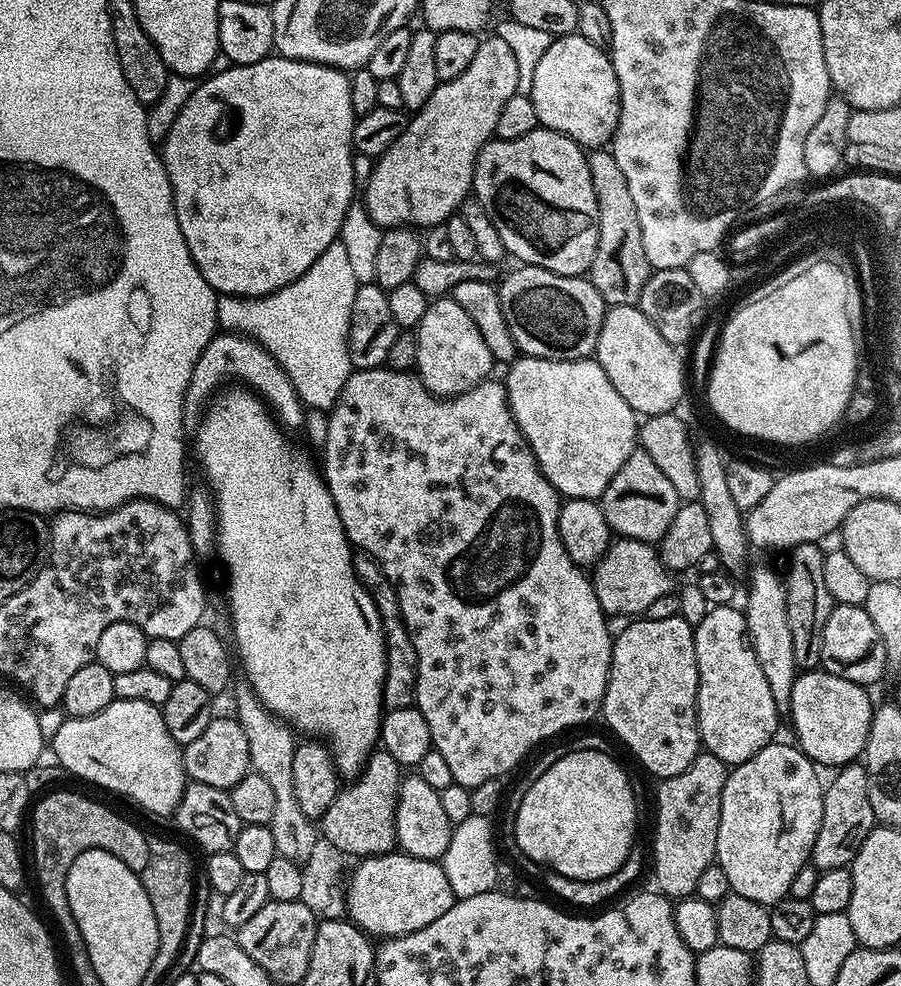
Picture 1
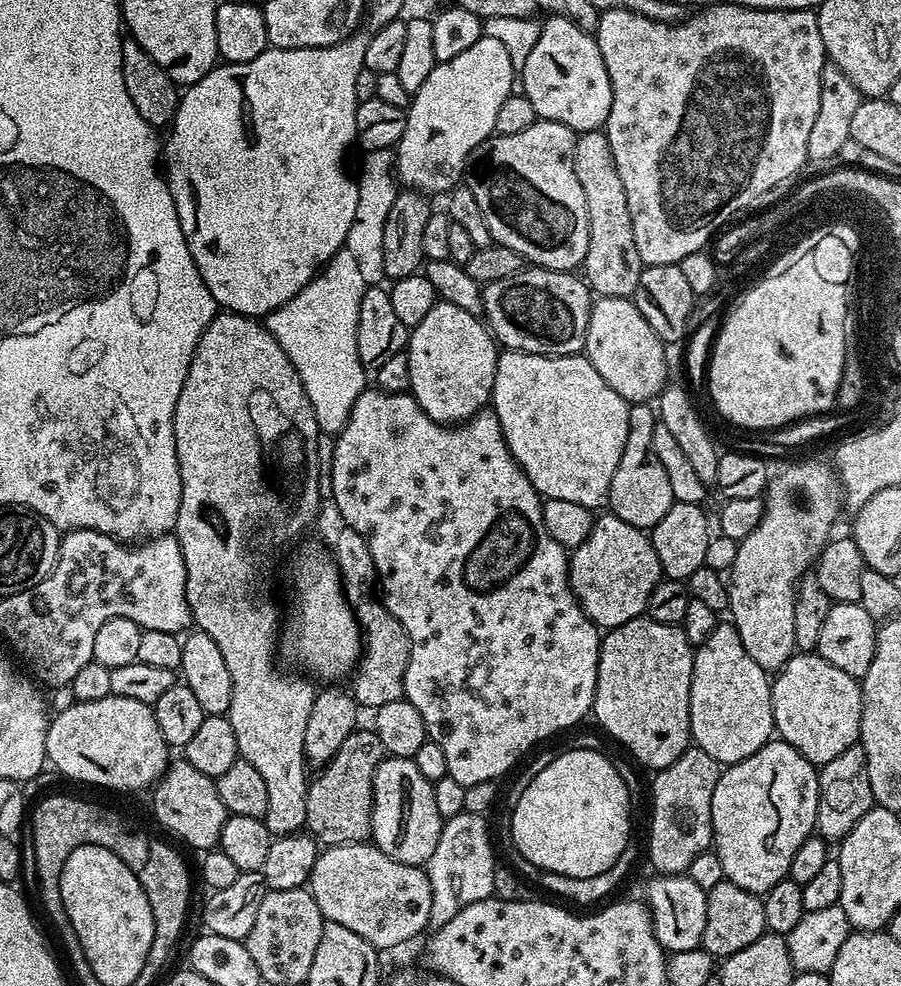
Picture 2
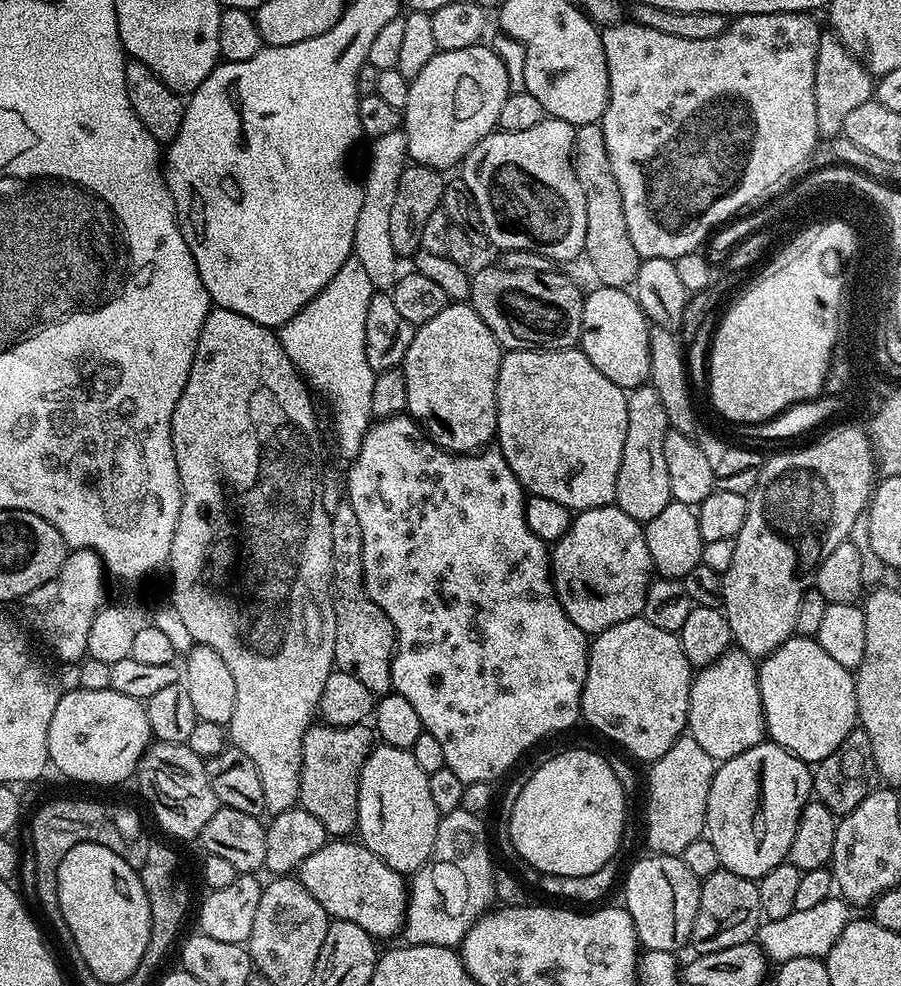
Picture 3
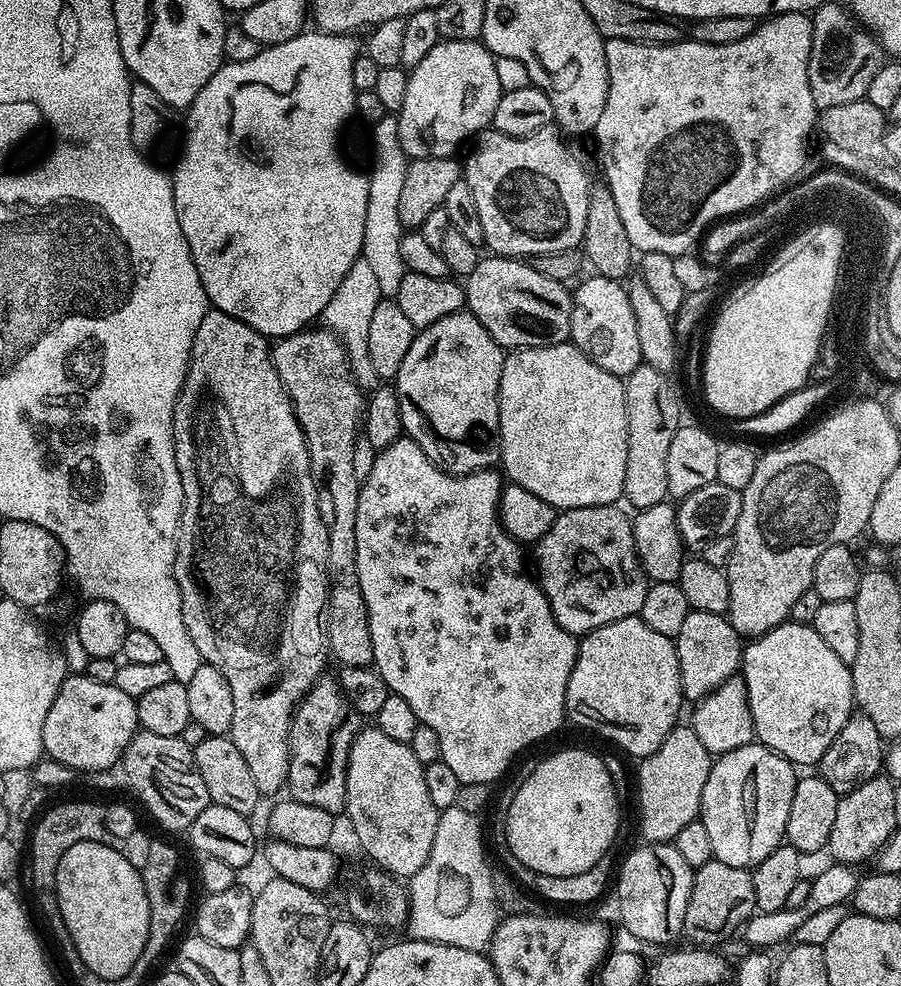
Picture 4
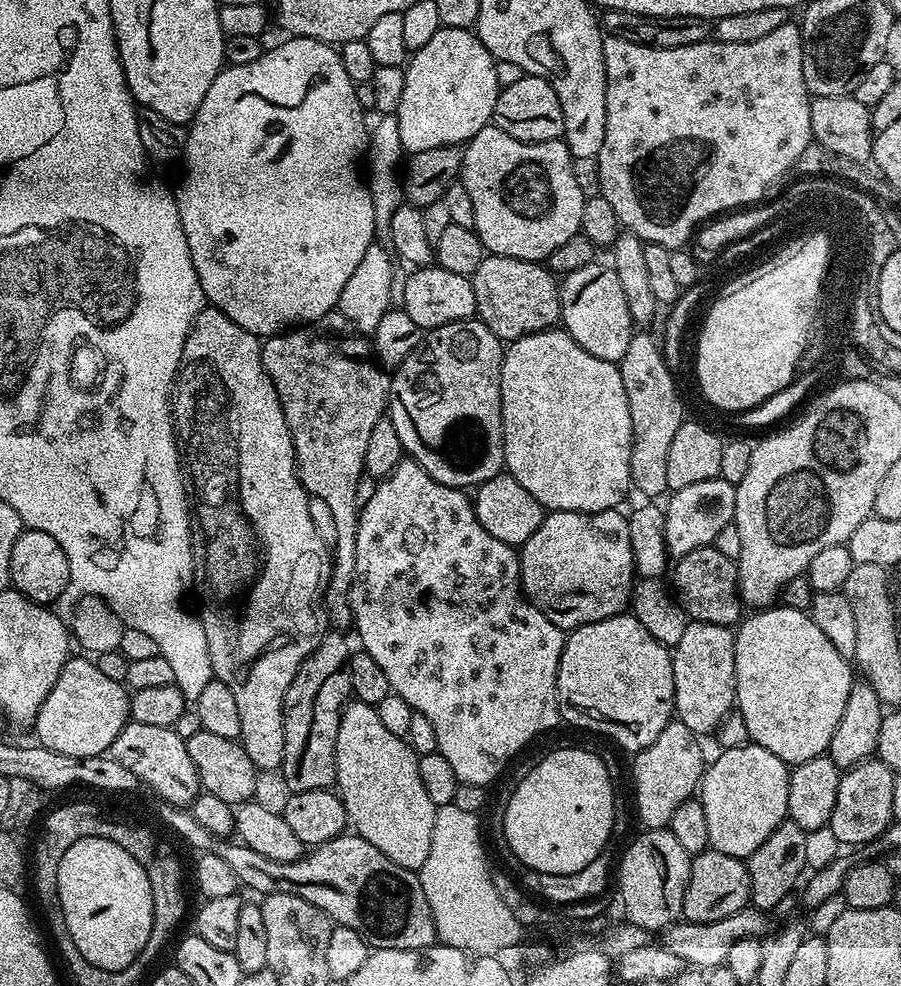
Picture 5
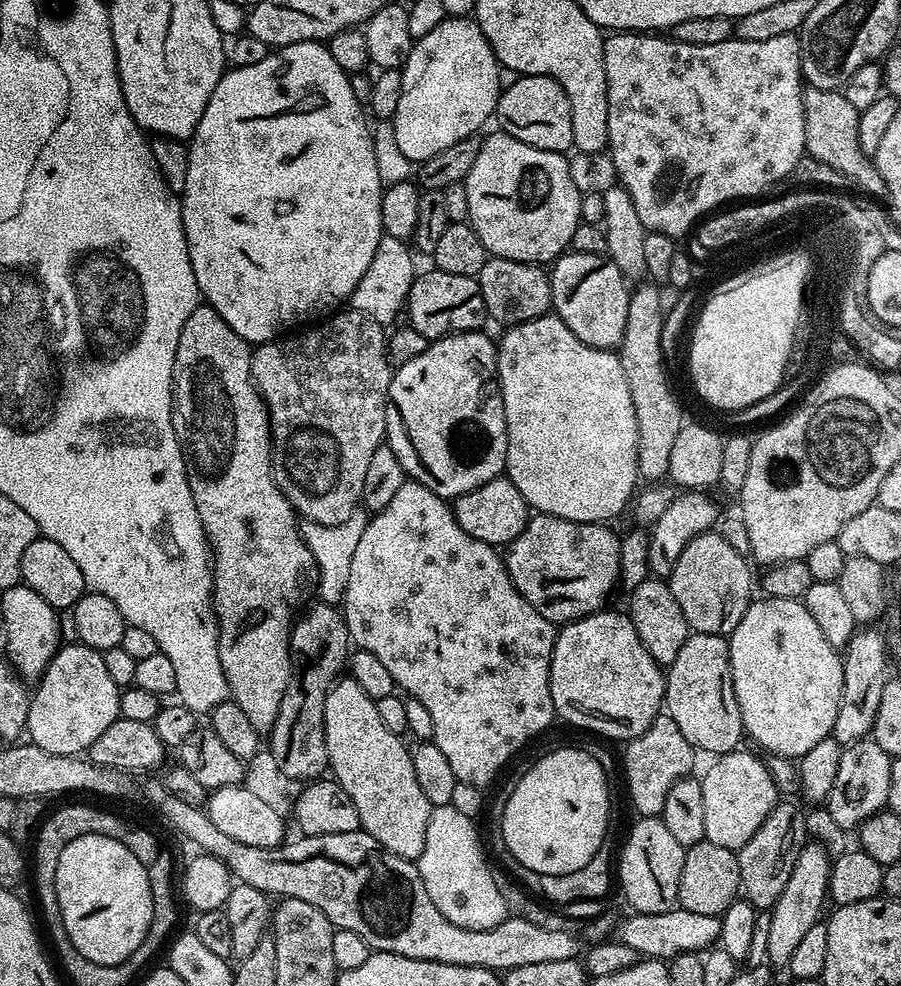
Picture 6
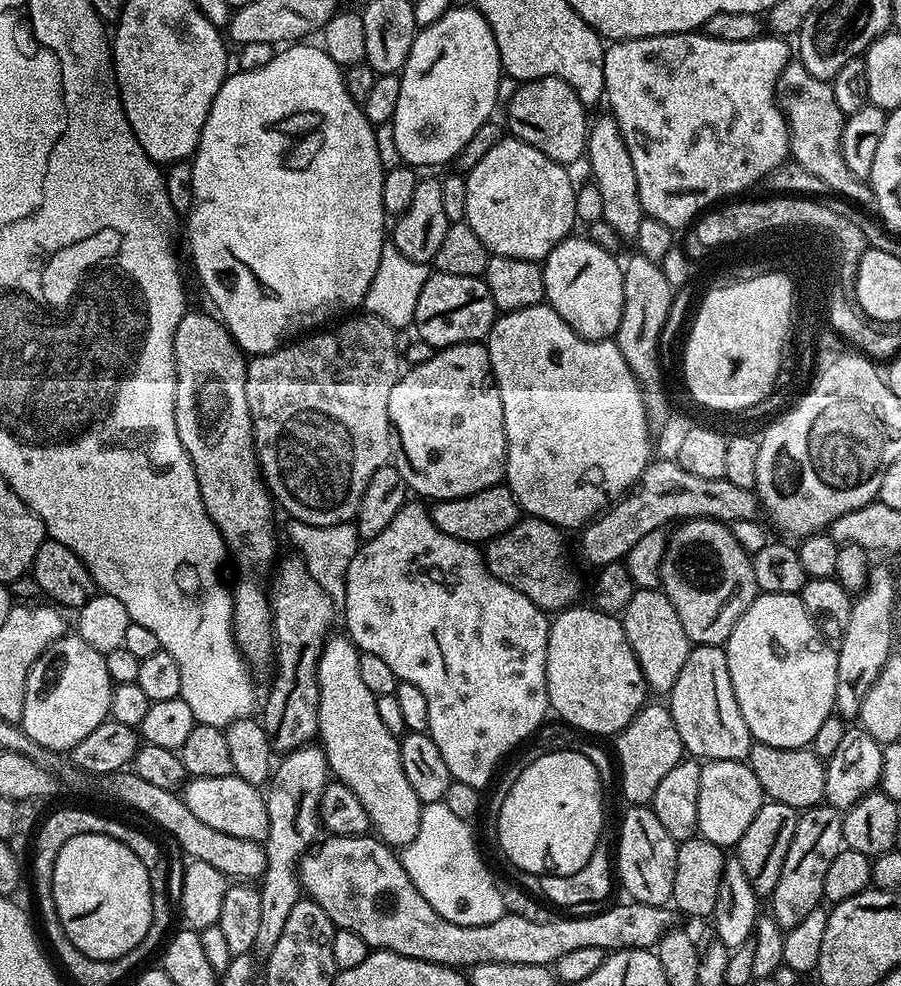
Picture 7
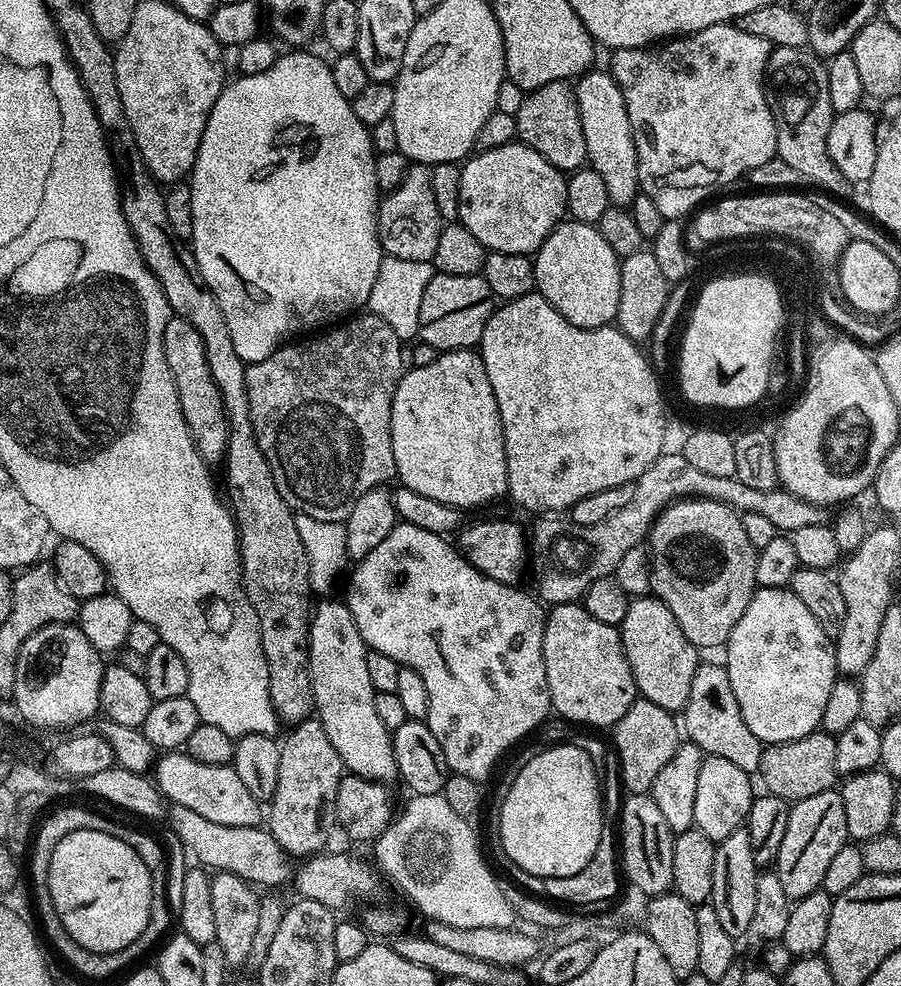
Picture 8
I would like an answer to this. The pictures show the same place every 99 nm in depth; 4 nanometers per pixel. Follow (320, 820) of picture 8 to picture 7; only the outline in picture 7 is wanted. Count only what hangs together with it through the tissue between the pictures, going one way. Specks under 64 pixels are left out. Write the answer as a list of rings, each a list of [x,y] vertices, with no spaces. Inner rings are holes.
[[[305,746],[287,753],[284,760],[275,765],[270,777],[270,783],[266,788],[266,799],[268,801],[268,817],[270,818],[270,830],[267,840],[263,841],[264,853],[268,869],[264,872],[258,884],[258,891],[261,898],[259,907],[259,929],[255,945],[255,951],[260,954],[267,954],[274,950],[274,945],[278,943],[278,937],[282,934],[282,929],[286,926],[286,921],[290,919],[290,910],[302,898],[300,886],[300,860],[304,853],[309,851],[321,839],[322,825],[320,823],[320,803],[324,788],[330,783],[330,769],[328,760],[324,757],[324,749],[319,746]]]

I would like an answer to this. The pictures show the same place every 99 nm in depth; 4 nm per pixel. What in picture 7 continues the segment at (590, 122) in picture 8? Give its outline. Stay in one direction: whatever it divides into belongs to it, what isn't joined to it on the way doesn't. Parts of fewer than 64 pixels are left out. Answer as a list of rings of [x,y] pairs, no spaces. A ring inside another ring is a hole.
[[[604,114],[591,121],[588,129],[588,151],[586,153],[586,164],[592,167],[591,179],[602,193],[602,214],[609,226],[619,234],[621,241],[635,241],[638,234],[638,226],[642,226],[645,215],[642,210],[642,202],[638,198],[638,177],[634,175],[634,162],[630,162],[630,152],[626,150],[626,142],[618,130],[618,122],[610,114]]]

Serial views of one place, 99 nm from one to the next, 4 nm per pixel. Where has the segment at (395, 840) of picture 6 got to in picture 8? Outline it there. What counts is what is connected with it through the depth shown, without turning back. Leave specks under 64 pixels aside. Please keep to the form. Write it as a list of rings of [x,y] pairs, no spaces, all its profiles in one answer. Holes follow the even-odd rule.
[[[324,600],[313,607],[310,612],[308,626],[308,673],[312,679],[312,703],[315,715],[326,730],[326,738],[338,750],[338,758],[342,758],[345,769],[351,775],[361,776],[367,780],[389,782],[396,780],[396,759],[392,745],[392,733],[378,718],[374,711],[374,698],[377,692],[370,682],[370,673],[366,666],[369,647],[365,644],[362,634],[358,634],[358,626],[354,626],[354,618],[350,614],[347,603],[340,600]]]

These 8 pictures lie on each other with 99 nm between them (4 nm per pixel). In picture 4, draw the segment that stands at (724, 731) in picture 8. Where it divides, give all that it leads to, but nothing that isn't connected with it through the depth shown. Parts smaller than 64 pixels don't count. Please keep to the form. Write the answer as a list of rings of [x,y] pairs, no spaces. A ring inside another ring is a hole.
[[[690,610],[674,639],[680,667],[680,684],[684,688],[685,701],[702,701],[741,671],[742,637],[738,630],[734,630],[727,615],[719,616]]]

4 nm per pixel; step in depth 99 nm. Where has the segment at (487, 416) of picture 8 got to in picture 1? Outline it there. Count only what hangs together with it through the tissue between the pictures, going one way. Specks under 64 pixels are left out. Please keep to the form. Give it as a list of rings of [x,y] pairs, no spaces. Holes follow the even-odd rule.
[[[451,298],[433,299],[414,335],[418,346],[415,371],[435,396],[457,396],[493,375],[494,361],[482,333],[474,326],[470,314]]]

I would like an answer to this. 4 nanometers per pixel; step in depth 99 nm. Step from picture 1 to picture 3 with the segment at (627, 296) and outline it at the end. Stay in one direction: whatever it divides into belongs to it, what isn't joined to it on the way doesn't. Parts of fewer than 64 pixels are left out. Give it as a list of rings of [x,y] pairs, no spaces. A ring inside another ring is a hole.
[[[599,123],[582,124],[576,128],[572,143],[572,165],[586,198],[586,242],[583,255],[588,256],[588,264],[603,287],[627,289],[636,283],[642,257],[638,250],[634,250],[634,242],[630,242],[630,230],[626,230],[622,190],[618,190],[618,178],[614,178],[614,170],[610,170],[606,138]]]

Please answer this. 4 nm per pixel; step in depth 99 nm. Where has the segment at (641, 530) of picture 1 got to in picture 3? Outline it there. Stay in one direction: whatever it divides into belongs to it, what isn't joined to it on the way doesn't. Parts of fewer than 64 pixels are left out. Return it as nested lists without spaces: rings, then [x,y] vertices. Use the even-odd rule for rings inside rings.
[[[651,383],[641,384],[640,387],[631,389],[627,393],[628,405],[626,406],[626,442],[622,450],[622,462],[618,466],[616,479],[616,507],[630,514],[630,518],[647,522],[656,517],[661,510],[672,501],[670,490],[670,474],[666,474],[666,454],[662,454],[666,447],[666,434],[670,431],[666,406],[662,406],[662,398],[658,398],[658,390],[654,390]]]

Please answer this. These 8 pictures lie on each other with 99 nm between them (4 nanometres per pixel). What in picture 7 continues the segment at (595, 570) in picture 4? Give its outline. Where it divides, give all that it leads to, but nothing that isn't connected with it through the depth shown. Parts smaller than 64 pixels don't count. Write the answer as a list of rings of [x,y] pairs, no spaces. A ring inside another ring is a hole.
[[[528,516],[506,530],[506,534],[498,534],[498,538],[488,541],[483,549],[484,560],[494,578],[526,594],[526,598],[543,608],[545,613],[555,614],[561,608],[575,605],[580,596],[580,576],[564,557],[564,535],[549,520]]]

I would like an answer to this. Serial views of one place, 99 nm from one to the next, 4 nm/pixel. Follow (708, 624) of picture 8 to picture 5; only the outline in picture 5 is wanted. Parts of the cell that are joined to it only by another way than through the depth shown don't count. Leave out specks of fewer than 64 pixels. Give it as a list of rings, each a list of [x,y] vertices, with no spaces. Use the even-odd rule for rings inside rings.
[[[711,546],[690,550],[690,554],[679,557],[671,569],[671,587],[674,595],[684,608],[689,621],[701,620],[715,624],[735,625],[741,619],[742,601],[740,586],[736,578],[736,561],[718,554]],[[676,568],[676,569],[675,569]]]

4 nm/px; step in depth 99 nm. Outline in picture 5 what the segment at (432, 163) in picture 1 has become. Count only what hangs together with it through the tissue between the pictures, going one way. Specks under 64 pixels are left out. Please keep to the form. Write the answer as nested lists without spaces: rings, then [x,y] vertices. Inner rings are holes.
[[[440,27],[438,34],[426,42],[407,61],[404,73],[406,74],[406,90],[402,90],[402,102],[394,113],[398,122],[398,138],[401,149],[411,154],[422,150],[434,150],[438,146],[463,145],[478,130],[482,130],[490,123],[494,102],[500,93],[500,83],[495,74],[496,60],[482,46],[476,37],[475,31],[466,28]]]

